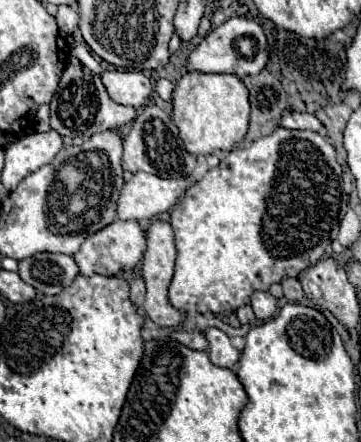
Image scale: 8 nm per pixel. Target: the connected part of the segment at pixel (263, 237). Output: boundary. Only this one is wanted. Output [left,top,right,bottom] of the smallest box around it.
[169,127,343,313]

